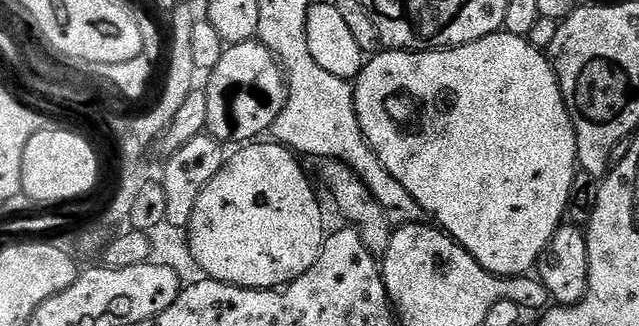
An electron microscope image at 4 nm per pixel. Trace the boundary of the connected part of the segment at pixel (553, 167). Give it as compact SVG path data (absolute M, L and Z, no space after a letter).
M503 29L495 31L493 35L482 37L473 43L467 43L461 47L449 47L442 51L393 51L391 49L381 50L379 53L371 56L365 62L364 68L361 69L359 77L354 80L354 94L356 96L356 112L358 113L358 125L362 125L362 133L366 137L366 141L374 149L374 153L378 157L378 161L382 161L382 165L386 165L386 173L390 173L390 177L394 177L394 181L398 181L402 185L402 189L406 189L406 193L410 193L410 197L414 197L414 201L418 201L421 212L425 216L434 220L435 226L444 231L456 243L460 243L474 257L474 261L478 261L478 265L482 265L491 275L501 277L524 277L529 274L528 271L537 266L540 261L540 254L546 249L546 245L550 245L550 241L554 237L554 233L565 222L564 214L568 211L568 202L572 199L572 186L576 183L576 175L578 176L578 164L576 161L576 130L570 121L570 113L566 109L566 101L560 92L558 85L558 77L552 68L552 60L547 54L538 49L534 49L534 45L528 43L527 38L523 35L511 35Z

